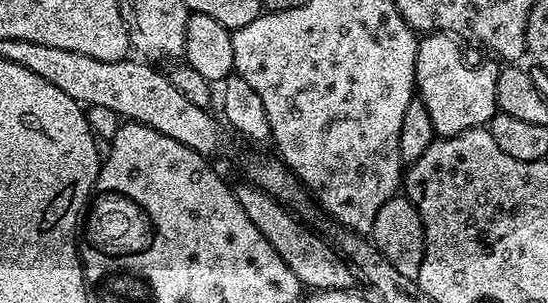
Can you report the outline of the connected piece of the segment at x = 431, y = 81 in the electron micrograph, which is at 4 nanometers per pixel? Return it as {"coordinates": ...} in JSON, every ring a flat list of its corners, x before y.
{"coordinates":[[428,32,419,39,416,47,416,90,418,91,418,98,424,102,435,133,441,138,449,138,455,134,461,134,463,130,469,130,475,126,487,127,490,119,493,118,496,113,498,113,496,109,496,85,498,84,498,72,500,71,500,66,492,60,484,60,488,62,482,63,481,66,467,66,466,63,460,62,460,50,458,47,456,47,456,45,458,45,457,39,451,34]]}

